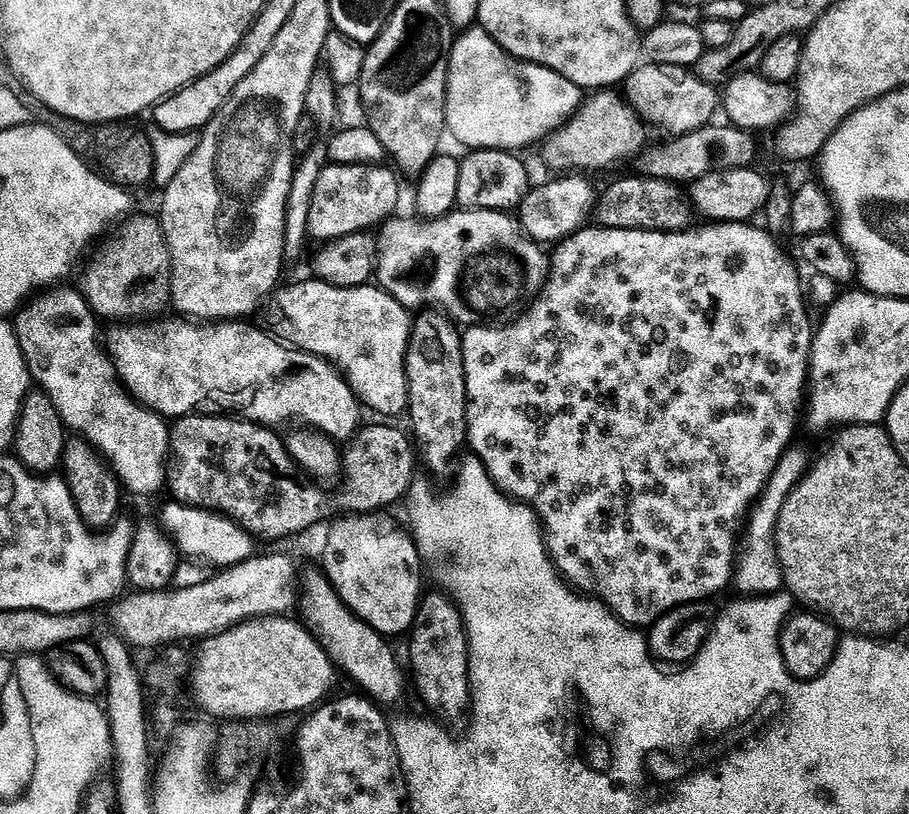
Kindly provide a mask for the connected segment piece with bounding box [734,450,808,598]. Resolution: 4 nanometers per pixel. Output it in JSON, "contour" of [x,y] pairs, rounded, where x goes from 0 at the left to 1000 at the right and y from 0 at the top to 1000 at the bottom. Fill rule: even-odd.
{"contour":[[[872,554],[862,555],[856,572],[845,588],[844,597],[837,606],[837,611],[828,620],[824,630],[823,650],[816,654],[816,677],[807,694],[807,722],[818,731],[818,735],[845,735],[857,722],[864,721],[862,705],[865,699],[858,693],[858,681],[854,677],[854,651],[856,636],[859,634],[860,623],[865,619],[865,612],[876,600],[889,576],[886,569]]]}

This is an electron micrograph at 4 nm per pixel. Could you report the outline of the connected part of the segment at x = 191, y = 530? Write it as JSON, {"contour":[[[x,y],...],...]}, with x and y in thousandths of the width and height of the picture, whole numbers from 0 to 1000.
{"contour":[[[188,617],[178,629],[179,652],[190,663],[197,679],[205,686],[233,693],[235,698],[249,699],[274,687],[278,679],[278,660],[267,645],[245,630],[227,628],[223,624],[211,624],[197,617]]]}

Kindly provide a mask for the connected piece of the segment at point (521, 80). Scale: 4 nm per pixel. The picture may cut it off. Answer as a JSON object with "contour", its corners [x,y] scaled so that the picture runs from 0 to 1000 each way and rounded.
{"contour":[[[519,32],[514,36],[515,39],[510,45],[503,48],[497,59],[497,75],[495,86],[493,87],[493,130],[491,133],[491,157],[502,172],[507,172],[512,177],[512,183],[527,184],[530,182],[549,182],[551,184],[572,184],[568,182],[576,182],[580,177],[597,173],[598,168],[608,162],[611,157],[615,157],[640,127],[640,109],[631,106],[631,101],[627,101],[623,96],[618,96],[618,91],[614,91],[604,84],[597,84],[591,79],[579,79],[568,74],[565,70],[559,68],[559,63],[543,48],[536,36]]]}

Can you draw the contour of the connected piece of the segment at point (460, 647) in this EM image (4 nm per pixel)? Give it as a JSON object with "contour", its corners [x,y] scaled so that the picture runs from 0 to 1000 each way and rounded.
{"contour":[[[480,727],[476,732],[468,731],[465,733],[462,754],[458,758],[458,765],[451,778],[451,785],[453,785],[453,821],[451,816],[451,826],[458,829],[458,845],[462,849],[462,855],[466,859],[466,865],[471,870],[476,870],[484,880],[490,880],[493,885],[506,885],[510,878],[516,878],[517,871],[520,869],[519,864],[519,832],[517,829],[516,819],[516,801],[515,801],[515,769],[510,762],[510,754],[506,751],[505,742],[502,741],[501,736],[496,731],[487,732],[486,729]]]}

